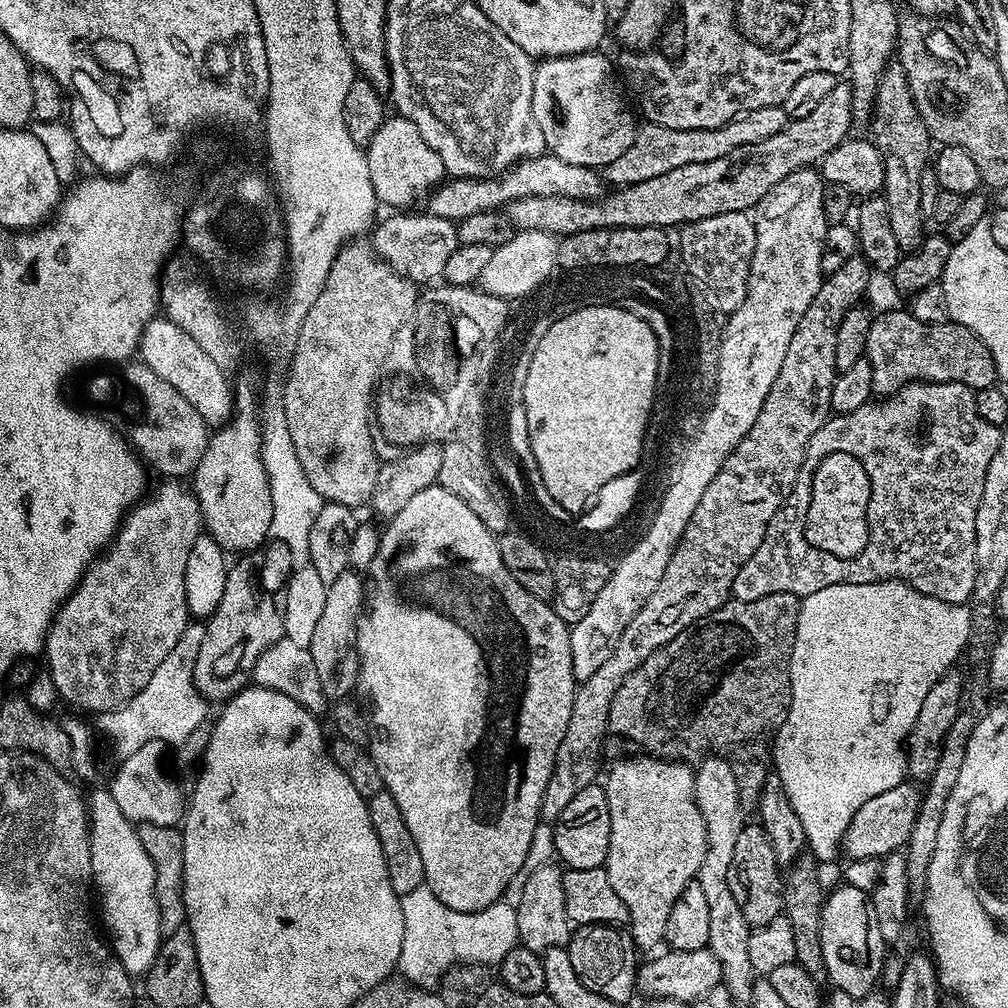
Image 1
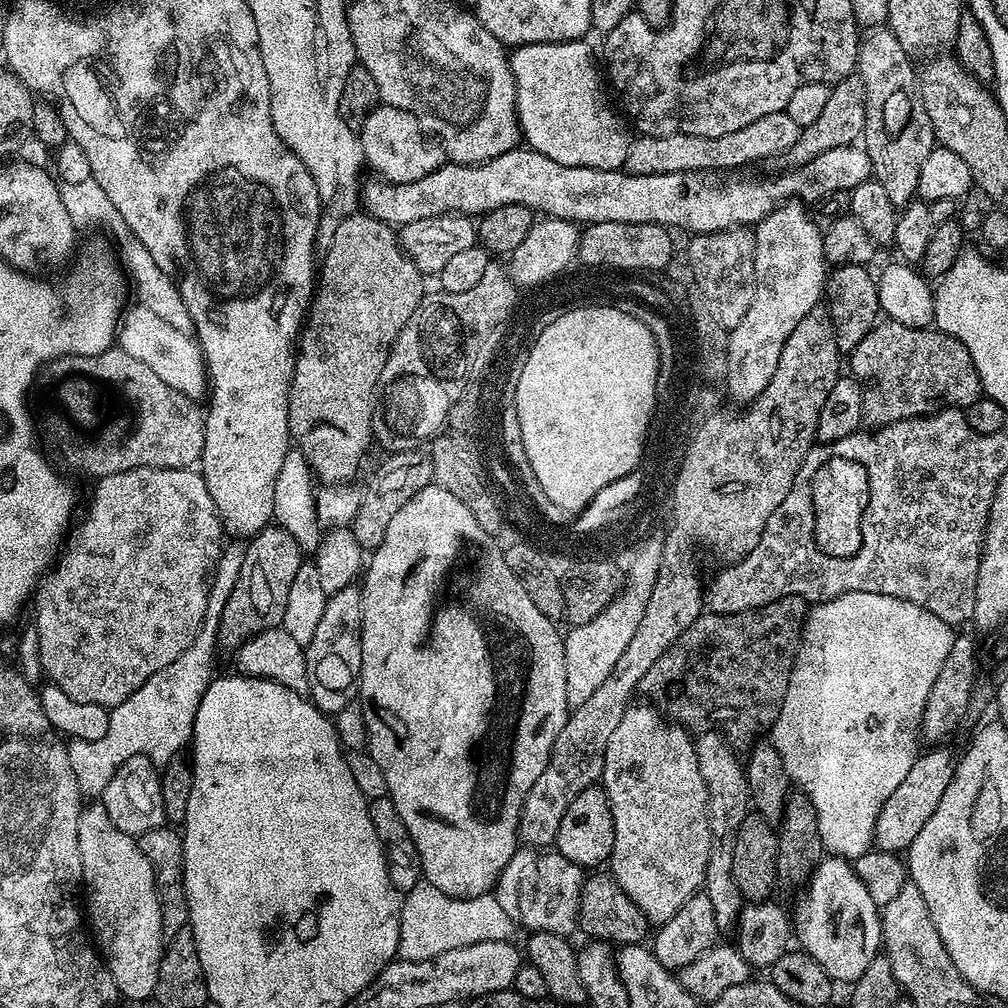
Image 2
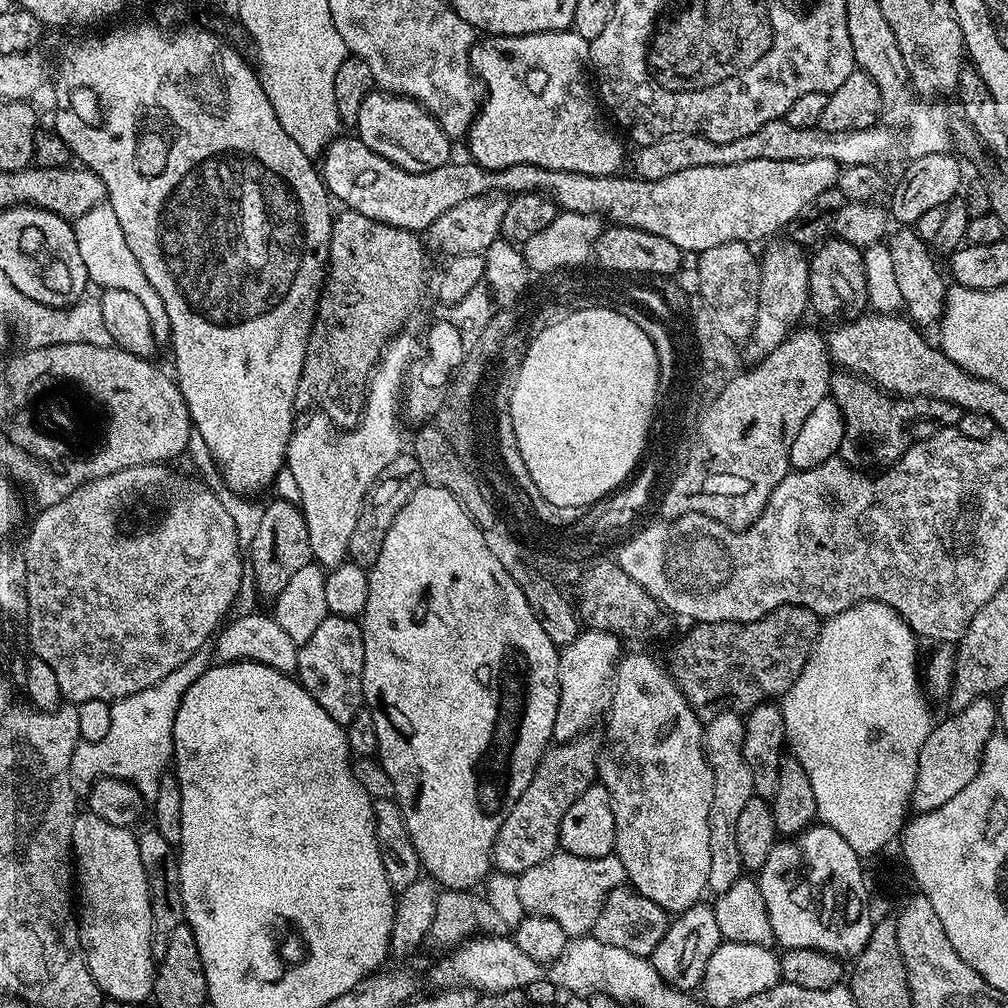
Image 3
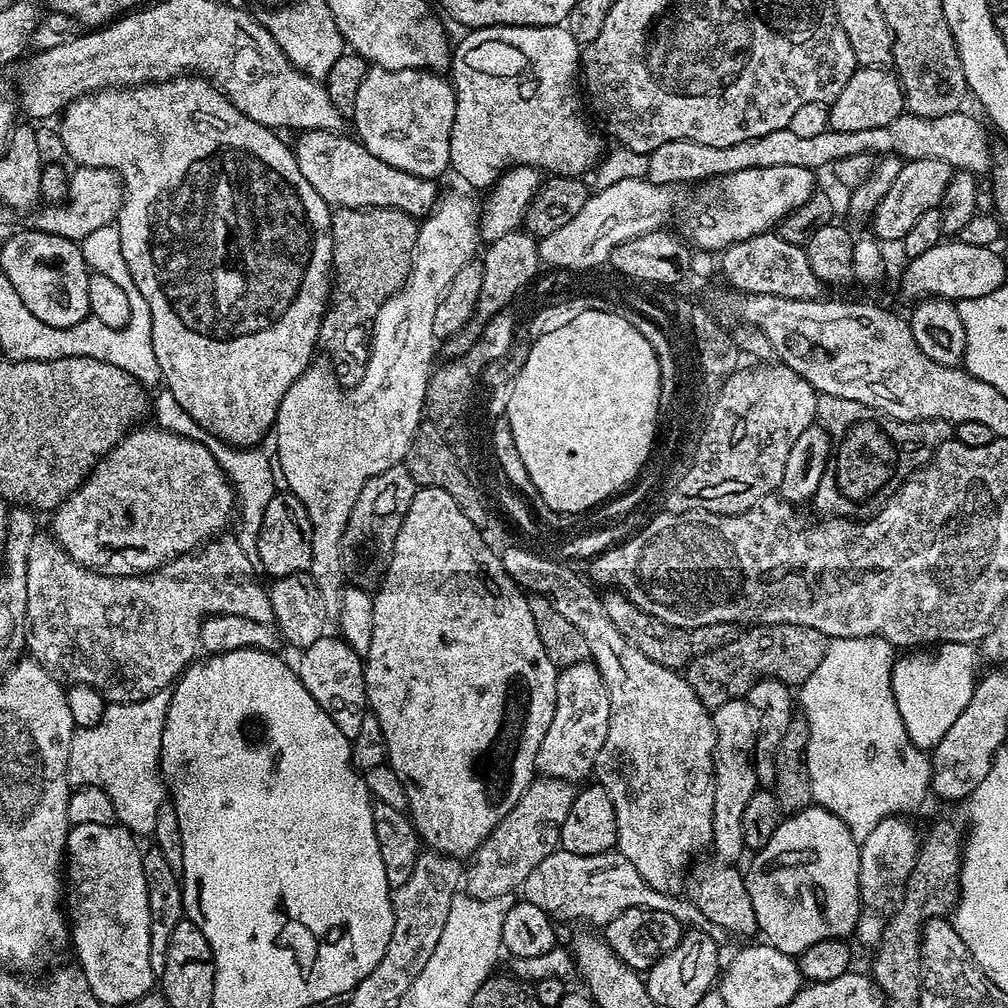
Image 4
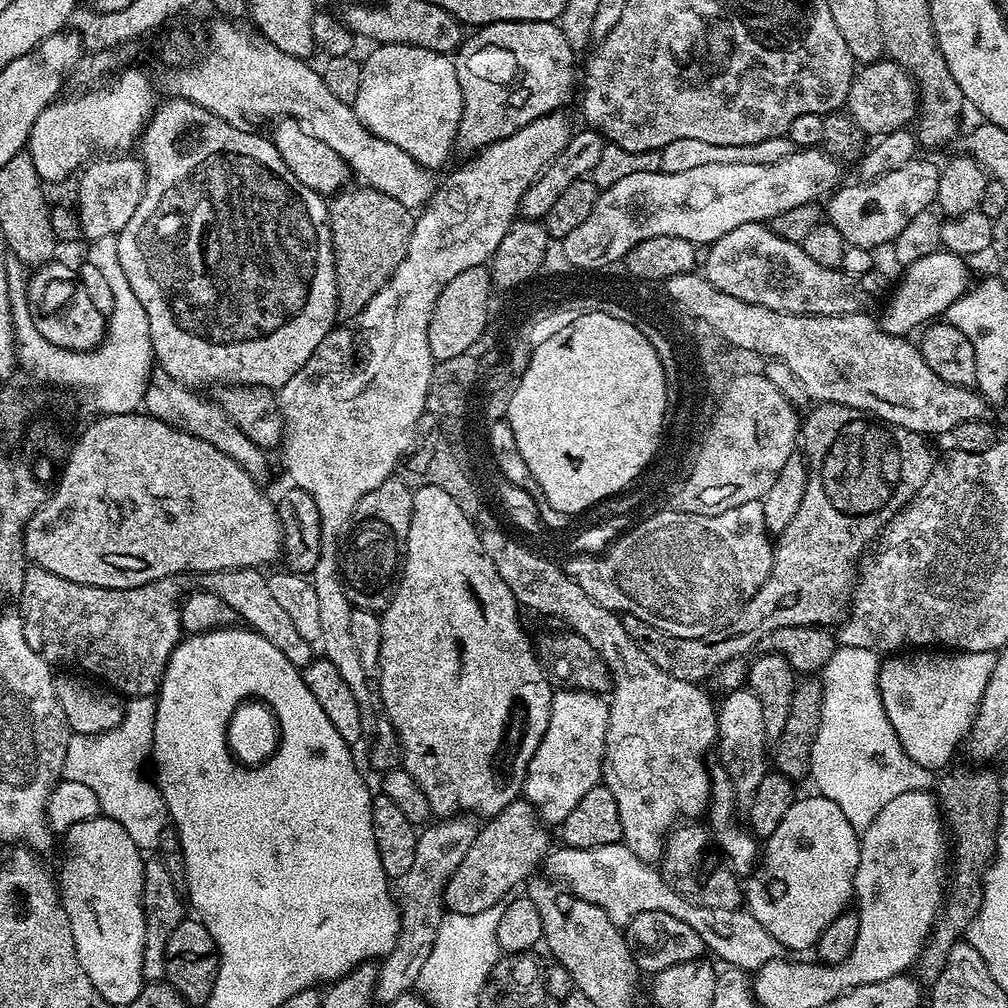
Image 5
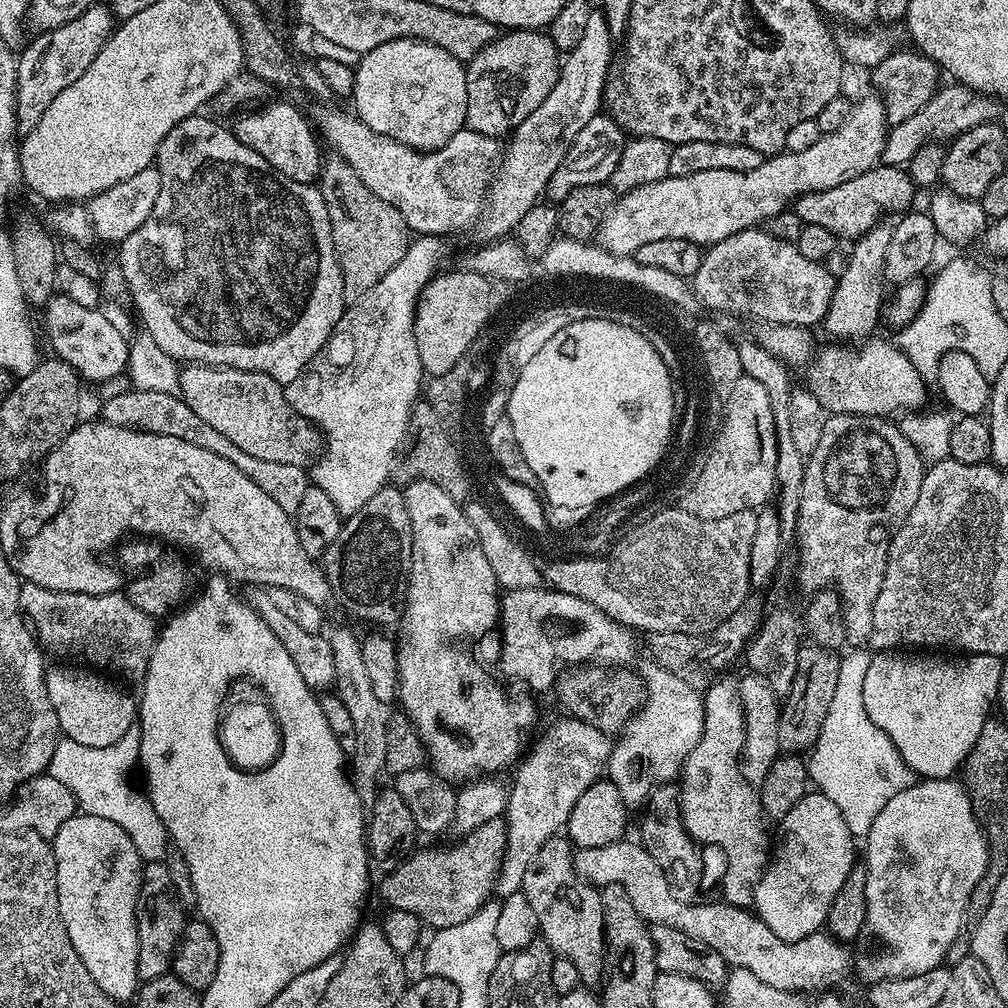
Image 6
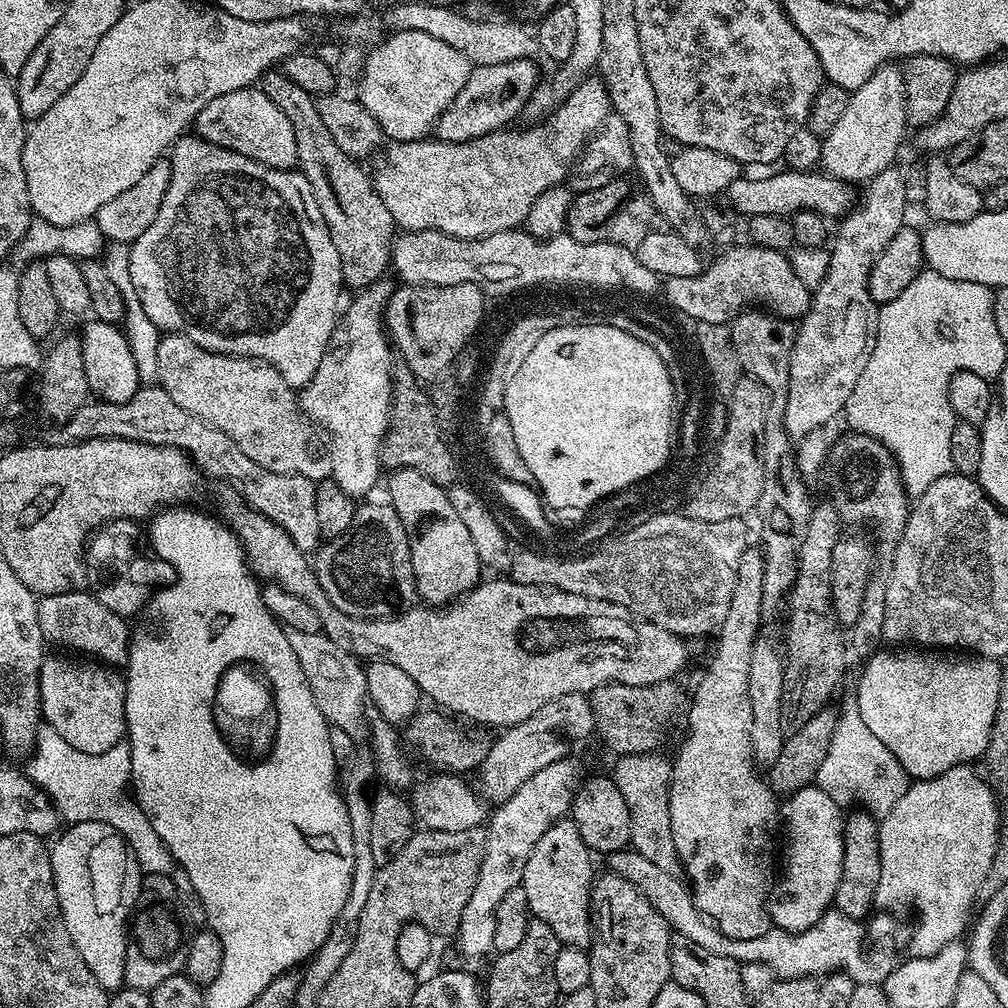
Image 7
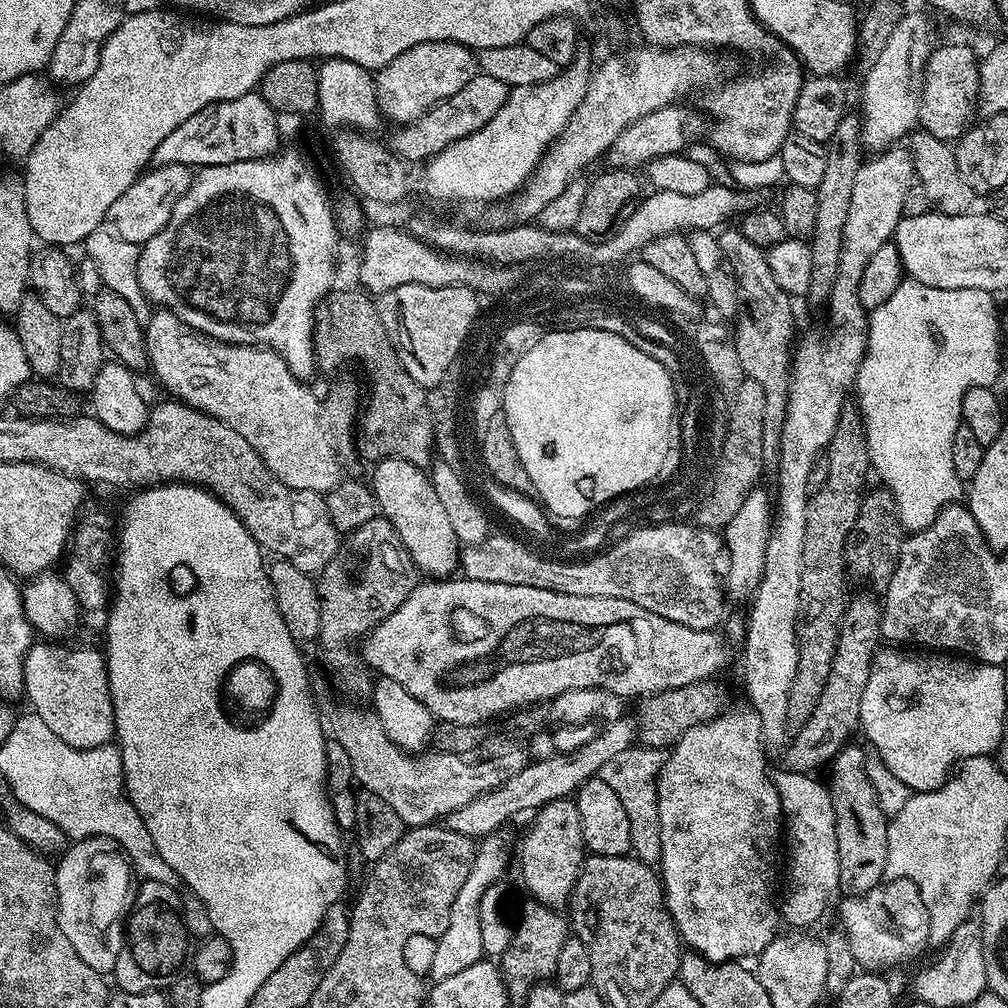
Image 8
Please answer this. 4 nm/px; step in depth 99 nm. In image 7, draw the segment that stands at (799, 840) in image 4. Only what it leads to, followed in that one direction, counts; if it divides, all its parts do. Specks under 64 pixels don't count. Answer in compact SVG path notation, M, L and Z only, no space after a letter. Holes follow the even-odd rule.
M815 786L798 790L794 795L787 797L786 804L788 804L788 809L785 812L783 809L782 824L783 827L784 824L788 827L788 853L784 856L784 877L781 880L779 877L771 885L768 893L768 913L775 927L787 932L801 932L802 930L810 930L810 926L814 926L814 922L818 922L818 918L822 918L822 914L833 907L834 890L838 890L838 882L842 878L842 846L844 845L844 822L846 816L842 811L841 805L836 804L834 798L830 798L830 794L826 794L822 789Z

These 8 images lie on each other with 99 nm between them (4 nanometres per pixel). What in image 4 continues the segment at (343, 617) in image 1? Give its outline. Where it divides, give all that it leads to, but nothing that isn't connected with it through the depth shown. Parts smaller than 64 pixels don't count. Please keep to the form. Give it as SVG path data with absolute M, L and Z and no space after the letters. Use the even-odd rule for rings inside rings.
M325 634L308 648L299 653L298 671L302 686L310 690L310 698L330 714L334 726L353 741L361 729L362 718L369 711L366 682L364 681L364 661L358 653L339 635Z

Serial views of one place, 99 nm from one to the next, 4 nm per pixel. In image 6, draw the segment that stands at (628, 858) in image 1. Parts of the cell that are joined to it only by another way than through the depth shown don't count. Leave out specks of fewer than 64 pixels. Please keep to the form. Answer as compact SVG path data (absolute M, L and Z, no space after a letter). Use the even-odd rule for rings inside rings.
M648 662L644 672L642 671L642 679L646 693L644 707L628 721L626 731L615 737L606 769L607 779L612 780L614 786L618 786L618 794L622 794L622 798L630 806L643 805L654 789L663 784L671 784L679 777L684 760L702 738L704 725L704 698L701 689L686 686L682 678L670 674L670 670L655 662Z

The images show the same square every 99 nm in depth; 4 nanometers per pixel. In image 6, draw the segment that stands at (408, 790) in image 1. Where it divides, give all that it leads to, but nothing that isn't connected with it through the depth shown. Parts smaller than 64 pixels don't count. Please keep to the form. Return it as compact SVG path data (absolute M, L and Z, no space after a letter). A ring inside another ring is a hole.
M425 480L407 481L403 485L402 491L406 502L406 514L410 514L410 522L412 523L412 566L408 569L408 594L404 598L404 614L398 621L400 640L398 636L396 658L398 660L398 686L400 687L398 693L399 707L417 730L417 734L424 744L427 763L432 771L438 773L443 780L467 782L485 774L500 774L503 768L510 767L509 769L511 769L521 759L522 753L520 754L520 751L523 750L524 743L527 742L528 735L531 734L532 727L536 724L536 708L528 700L511 700L504 693L503 686L499 684L501 681L495 675L492 677L482 665L475 664L472 661L471 654L460 645L467 636L476 636L479 632L490 631L491 628L493 631L497 627L500 618L501 597L498 595L494 570L490 570L490 562L486 562L486 554L482 554L482 542L478 542L478 534L466 518L459 500L450 498L450 494L446 494L446 490L442 490L442 486L434 486L434 482L426 482Z

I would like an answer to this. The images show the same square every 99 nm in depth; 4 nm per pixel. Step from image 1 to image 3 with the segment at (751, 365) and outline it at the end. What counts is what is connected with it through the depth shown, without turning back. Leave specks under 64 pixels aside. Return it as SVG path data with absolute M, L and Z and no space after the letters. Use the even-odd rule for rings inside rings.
M777 239L769 243L760 260L760 289L758 290L758 318L752 327L750 339L755 351L767 354L775 350L801 323L800 315L809 311L808 261L805 249L791 239ZM595 630L581 631L574 642L559 649L558 662L558 714L554 714L552 738L556 744L564 744L574 737L582 735L593 727L596 719L605 715L612 702L612 684L616 680L616 666L622 655L621 637L612 632Z

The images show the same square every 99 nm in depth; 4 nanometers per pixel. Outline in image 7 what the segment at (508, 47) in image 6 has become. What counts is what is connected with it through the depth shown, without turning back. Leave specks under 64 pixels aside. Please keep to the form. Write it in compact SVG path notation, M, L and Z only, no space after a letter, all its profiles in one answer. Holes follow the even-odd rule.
M515 60L498 62L498 66L473 67L470 78L466 78L466 86L458 90L458 98L454 98L452 105L441 114L434 129L435 135L453 144L477 140L491 132L507 129L511 125L508 123L523 113L537 86L538 75L534 65L532 60Z

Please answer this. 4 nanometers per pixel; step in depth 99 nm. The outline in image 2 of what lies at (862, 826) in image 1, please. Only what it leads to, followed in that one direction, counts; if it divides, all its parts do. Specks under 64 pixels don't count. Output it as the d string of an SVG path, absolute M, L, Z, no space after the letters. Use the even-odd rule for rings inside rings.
M932 746L927 749L925 756L917 755L913 759L906 779L898 785L898 790L886 798L882 810L876 819L874 829L874 844L877 849L886 852L903 853L912 845L914 838L918 838L922 826L930 822L939 813L942 794L950 786L953 776L956 775L957 761L952 761L950 753L944 746Z

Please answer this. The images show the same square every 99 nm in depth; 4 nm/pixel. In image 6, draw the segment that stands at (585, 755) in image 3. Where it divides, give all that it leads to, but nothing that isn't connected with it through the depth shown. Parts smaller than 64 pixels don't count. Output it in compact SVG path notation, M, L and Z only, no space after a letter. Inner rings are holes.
M497 818L490 822L482 822L478 830L463 833L457 844L449 848L424 848L417 847L411 856L407 856L394 871L387 873L380 884L380 896L396 908L397 913L409 912L414 914L429 929L445 928L446 926L458 926L458 922L466 922L478 911L481 906L493 899L496 890L496 875L502 862L504 853L504 829L506 827L503 819Z

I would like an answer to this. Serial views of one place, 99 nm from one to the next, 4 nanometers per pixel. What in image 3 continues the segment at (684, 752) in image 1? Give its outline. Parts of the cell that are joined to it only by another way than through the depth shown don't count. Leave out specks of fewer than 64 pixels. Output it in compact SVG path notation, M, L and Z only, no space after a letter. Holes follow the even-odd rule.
M797 604L778 606L754 622L693 623L689 627L692 629L673 646L672 657L666 660L666 667L673 682L680 688L680 693L701 721L713 720L723 712L746 714L754 706L783 697L790 686L794 686L820 636L821 623L821 617L816 616L814 610L806 610L806 606Z

